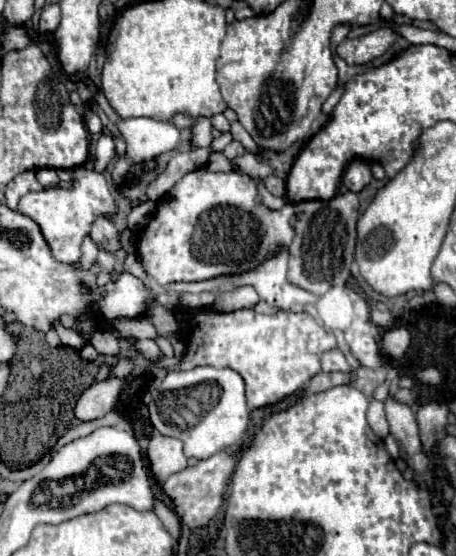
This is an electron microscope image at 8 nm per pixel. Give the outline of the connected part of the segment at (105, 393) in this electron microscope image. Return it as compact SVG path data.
M119 360L119 364L113 370L113 378L97 382L81 394L81 398L75 404L75 418L87 422L103 418L107 412L111 412L117 404L121 386L125 384L129 372L131 372L131 360Z

